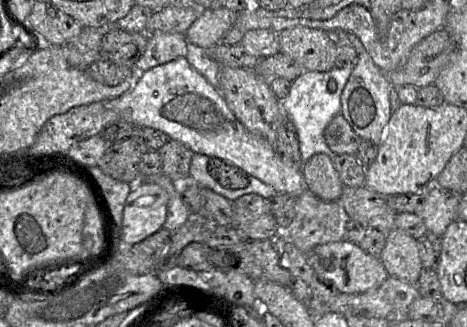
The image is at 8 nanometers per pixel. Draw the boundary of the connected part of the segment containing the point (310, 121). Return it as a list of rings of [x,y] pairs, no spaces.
[[[354,65],[326,72],[304,71],[292,81],[288,95],[281,101],[286,117],[295,126],[301,159],[304,162],[315,154],[326,154],[331,160],[336,154],[329,148],[324,138],[324,131],[330,121],[341,111],[341,94],[352,73]]]

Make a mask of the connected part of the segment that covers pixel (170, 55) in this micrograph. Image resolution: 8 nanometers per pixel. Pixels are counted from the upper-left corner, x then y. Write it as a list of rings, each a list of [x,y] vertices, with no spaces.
[[[154,32],[148,35],[145,52],[136,62],[136,76],[156,66],[187,55],[187,38],[183,33]]]

